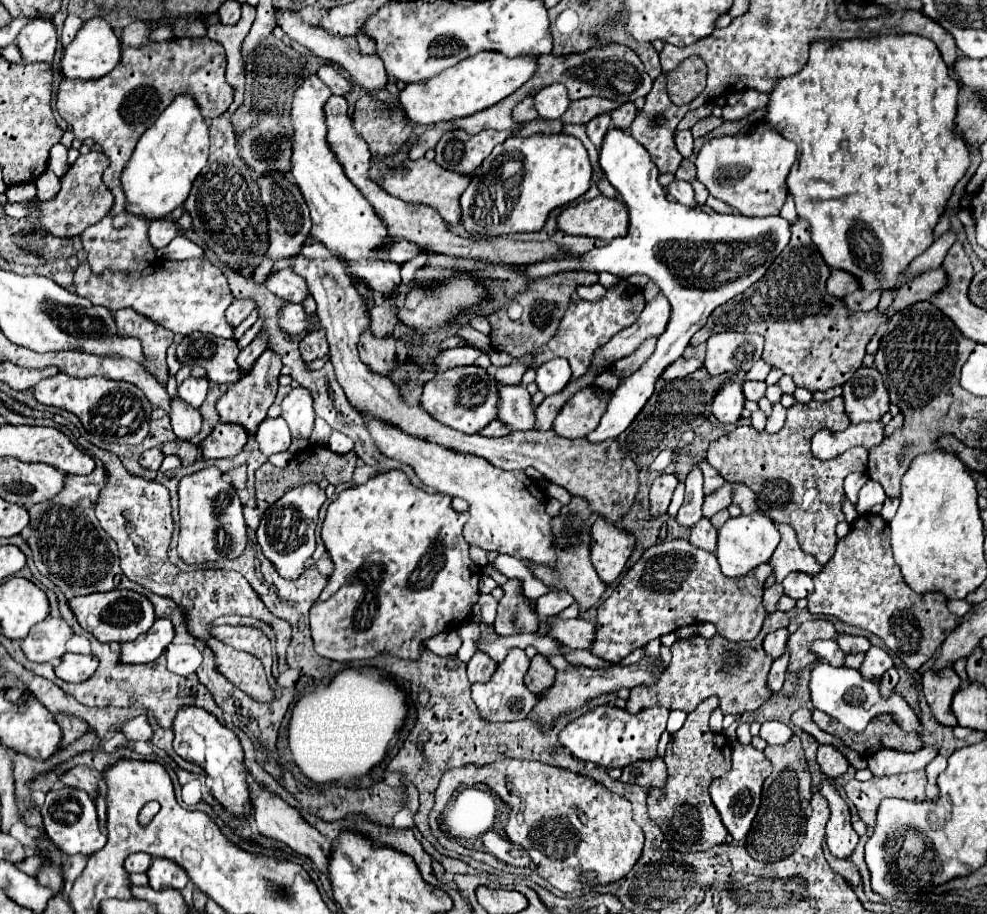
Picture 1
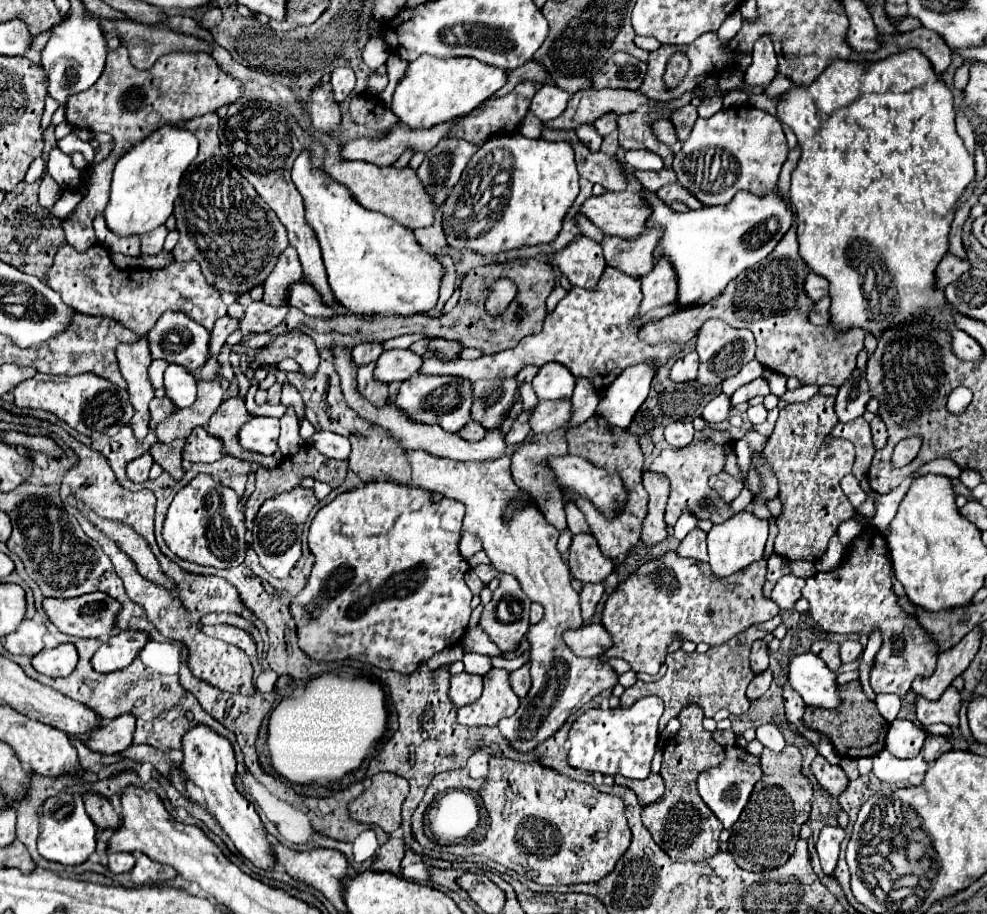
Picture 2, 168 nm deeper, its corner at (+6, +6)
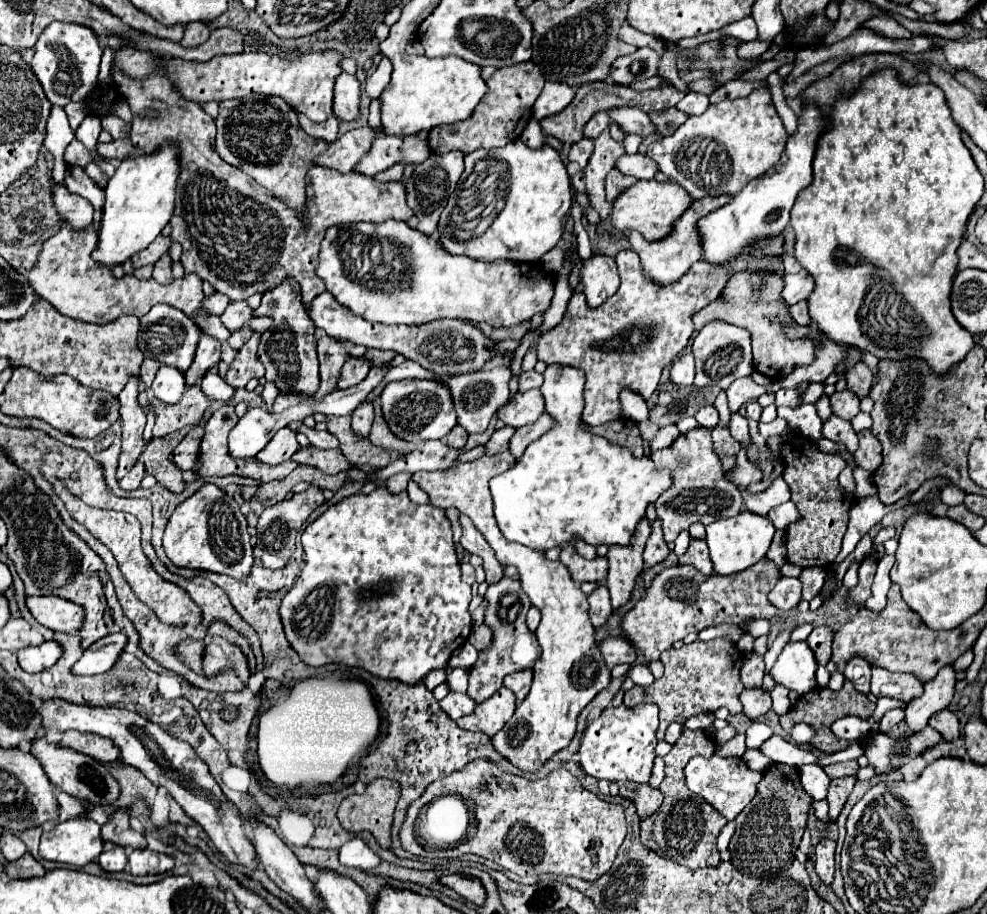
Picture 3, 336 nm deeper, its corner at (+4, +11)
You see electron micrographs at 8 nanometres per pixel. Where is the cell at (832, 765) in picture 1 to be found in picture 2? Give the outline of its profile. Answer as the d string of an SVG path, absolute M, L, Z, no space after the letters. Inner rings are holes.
M816 755L812 761L812 773L818 779L818 783L834 797L838 797L840 791L844 791L844 785L848 785L848 777L842 771L842 767L828 763L822 755Z

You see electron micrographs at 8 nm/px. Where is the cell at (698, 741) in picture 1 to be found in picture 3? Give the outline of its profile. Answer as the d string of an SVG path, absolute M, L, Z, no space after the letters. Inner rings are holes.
M682 728L680 738L672 746L672 750L664 756L666 762L666 778L660 784L660 792L664 794L664 802L650 818L642 820L640 828L640 840L646 848L654 850L656 854L674 860L690 870L706 868L706 866L718 866L720 864L720 852L716 850L716 836L720 834L722 826L728 822L722 818L706 800L702 800L696 794L690 794L690 790L684 784L684 766L692 756L704 756L710 758L714 754L714 742L704 734L704 730L688 730Z

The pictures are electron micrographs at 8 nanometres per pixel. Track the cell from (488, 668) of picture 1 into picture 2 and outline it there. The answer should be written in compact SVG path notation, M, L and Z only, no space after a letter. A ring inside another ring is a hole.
M458 673L452 677L452 685L450 685L450 699L456 703L456 707L462 707L464 703L472 703L478 699L480 691L482 691L482 675L474 675L474 673Z

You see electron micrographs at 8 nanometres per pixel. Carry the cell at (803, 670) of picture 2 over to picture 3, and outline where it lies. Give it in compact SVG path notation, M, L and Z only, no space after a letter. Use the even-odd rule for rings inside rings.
M788 642L770 668L770 676L784 688L806 694L806 690L816 688L816 668L816 658L806 642Z

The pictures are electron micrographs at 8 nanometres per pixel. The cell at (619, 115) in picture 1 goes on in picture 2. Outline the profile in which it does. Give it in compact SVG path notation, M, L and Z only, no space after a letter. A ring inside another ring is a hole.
M608 113L608 115L602 115L600 119L596 119L594 121L594 127L596 127L596 131L600 131L600 135L610 135L612 131L616 131L618 129L618 123L616 123L616 119L618 119L618 115L616 113Z

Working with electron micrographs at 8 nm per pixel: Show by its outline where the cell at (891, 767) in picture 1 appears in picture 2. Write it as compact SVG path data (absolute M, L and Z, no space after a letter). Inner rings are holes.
M928 737L926 739L926 743L924 743L924 749L922 749L922 757L928 761L928 763L932 763L932 761L936 761L942 753L946 753L946 751L950 751L952 749L952 745L950 745L950 741L946 739L946 737Z

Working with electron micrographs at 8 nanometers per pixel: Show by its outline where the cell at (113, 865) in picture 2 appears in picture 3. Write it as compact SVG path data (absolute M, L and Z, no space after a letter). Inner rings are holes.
M116 846L110 852L102 852L98 856L98 864L104 872L122 872L126 868L126 862L128 862L128 858L126 858L122 846Z

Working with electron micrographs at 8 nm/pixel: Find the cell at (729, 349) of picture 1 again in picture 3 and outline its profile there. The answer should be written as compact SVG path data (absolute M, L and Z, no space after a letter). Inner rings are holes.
M710 322L706 324L692 342L692 354L696 360L696 378L694 386L718 386L726 390L736 378L750 376L754 372L752 366L752 350L750 350L750 332L730 326L726 322Z

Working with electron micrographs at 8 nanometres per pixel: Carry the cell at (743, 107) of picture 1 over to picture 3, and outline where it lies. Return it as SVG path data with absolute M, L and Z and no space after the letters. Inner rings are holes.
M688 92L678 104L678 110L682 110L684 114L702 114L708 108L708 96L706 94L696 94L696 92Z

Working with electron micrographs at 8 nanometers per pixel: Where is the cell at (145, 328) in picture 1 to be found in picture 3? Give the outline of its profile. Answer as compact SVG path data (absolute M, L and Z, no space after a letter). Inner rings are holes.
M130 378L126 388L118 394L120 422L122 422L122 452L118 456L116 480L124 478L128 474L128 470L136 464L136 460L144 448L142 432L146 426L146 414L136 400L138 382L140 382L140 378Z

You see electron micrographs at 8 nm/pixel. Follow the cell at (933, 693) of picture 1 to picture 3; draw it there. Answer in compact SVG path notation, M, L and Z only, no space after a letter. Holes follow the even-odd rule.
M942 710L938 714L934 714L934 718L930 718L930 726L942 734L942 740L946 742L954 742L960 738L960 724L958 718L952 710Z

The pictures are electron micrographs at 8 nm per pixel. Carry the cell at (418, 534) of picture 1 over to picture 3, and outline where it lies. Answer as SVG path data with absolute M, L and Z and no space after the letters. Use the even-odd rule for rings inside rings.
M384 486L376 488L372 494L354 494L344 498L342 502L330 506L318 520L314 520L302 534L302 548L304 548L304 568L294 582L292 590L282 598L280 604L280 618L284 626L284 634L290 642L290 646L296 650L300 660L308 666L326 666L326 664L346 664L346 666L358 666L368 670L372 676L378 676L382 680L398 680L402 684L414 686L420 680L426 678L430 670L446 668L452 652L462 646L472 630L472 620L468 614L468 604L470 604L470 586L462 582L460 578L460 562L454 554L454 542L452 542L452 528L448 518L444 516L444 510L436 506L418 506L410 502L408 494L390 494Z

